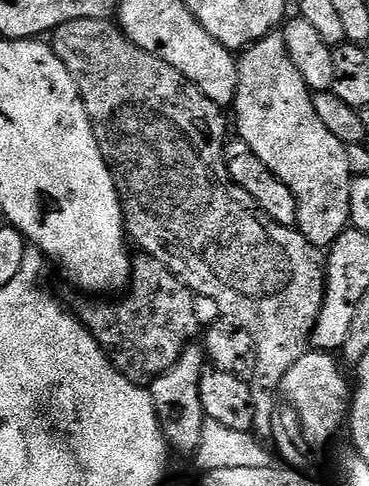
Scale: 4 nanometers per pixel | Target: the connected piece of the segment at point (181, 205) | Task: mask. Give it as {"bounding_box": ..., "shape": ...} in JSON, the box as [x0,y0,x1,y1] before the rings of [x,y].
{"bounding_box":[53,20,327,432],"shape":[[[75,20],[63,24],[53,32],[53,46],[57,57],[69,69],[73,81],[79,90],[79,96],[83,98],[83,104],[87,110],[87,116],[91,122],[93,133],[97,137],[97,145],[105,157],[111,176],[115,178],[115,188],[119,191],[119,204],[123,207],[123,226],[130,242],[139,246],[138,250],[145,255],[152,255],[157,261],[161,261],[169,270],[181,280],[190,291],[201,297],[209,297],[217,303],[222,318],[245,329],[249,337],[253,337],[255,351],[259,364],[255,366],[253,377],[249,380],[251,396],[255,406],[256,432],[272,430],[271,418],[276,412],[276,395],[279,394],[279,386],[282,378],[289,369],[293,368],[302,355],[308,354],[311,334],[315,328],[315,318],[321,313],[321,305],[325,297],[325,285],[327,284],[327,272],[325,270],[325,255],[318,247],[314,247],[299,230],[291,225],[280,225],[267,214],[259,205],[258,199],[248,188],[237,185],[232,179],[227,168],[225,148],[229,142],[229,119],[225,116],[224,108],[218,107],[197,85],[193,85],[173,65],[165,65],[157,57],[145,53],[141,48],[135,47],[127,40],[127,36],[114,22],[103,20]]]}

